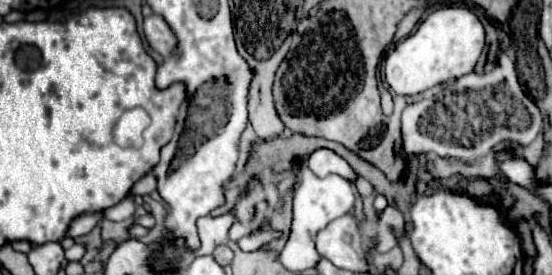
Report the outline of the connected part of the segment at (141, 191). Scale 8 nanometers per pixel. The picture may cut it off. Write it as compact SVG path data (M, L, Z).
M146 173L142 179L138 179L132 187L132 195L140 195L140 197L148 197L152 191L156 191L156 183L154 183L154 177L150 173Z

